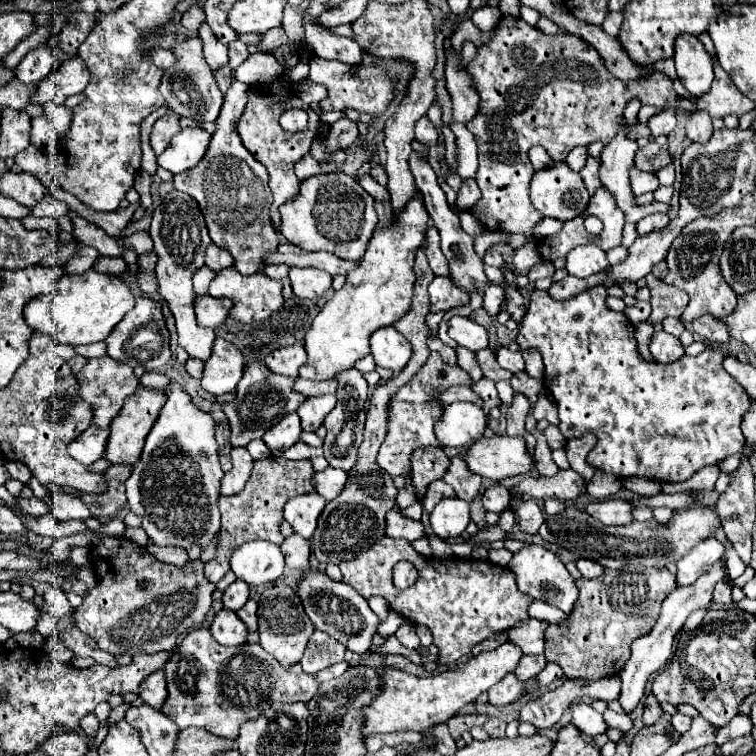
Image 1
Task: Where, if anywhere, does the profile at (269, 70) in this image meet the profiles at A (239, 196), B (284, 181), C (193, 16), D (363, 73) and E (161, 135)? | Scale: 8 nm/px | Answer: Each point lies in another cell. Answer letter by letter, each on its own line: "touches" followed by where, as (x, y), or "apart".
A: touches (243, 82)
B: touches (260, 83)
C: apart
D: apart
E: apart

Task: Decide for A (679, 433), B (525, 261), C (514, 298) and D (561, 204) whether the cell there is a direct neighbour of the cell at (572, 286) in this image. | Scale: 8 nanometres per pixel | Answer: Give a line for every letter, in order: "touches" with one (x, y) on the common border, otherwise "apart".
A: touches (574, 295)
B: apart
C: apart
D: apart

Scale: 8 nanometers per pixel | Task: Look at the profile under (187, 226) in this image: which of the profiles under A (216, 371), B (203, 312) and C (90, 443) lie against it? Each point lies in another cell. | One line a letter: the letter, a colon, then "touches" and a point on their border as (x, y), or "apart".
A: touches (211, 349)
B: touches (196, 317)
C: apart

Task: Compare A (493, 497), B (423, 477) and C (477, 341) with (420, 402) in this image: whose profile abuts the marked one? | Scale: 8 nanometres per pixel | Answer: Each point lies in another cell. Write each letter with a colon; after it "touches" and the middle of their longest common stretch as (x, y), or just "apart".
A: apart
B: touches (419, 448)
C: apart

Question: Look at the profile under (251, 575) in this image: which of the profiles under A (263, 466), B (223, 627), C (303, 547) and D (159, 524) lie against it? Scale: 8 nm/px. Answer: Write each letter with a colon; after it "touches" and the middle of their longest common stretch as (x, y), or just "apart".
A: touches (247, 542)
B: apart
C: touches (282, 553)
D: apart

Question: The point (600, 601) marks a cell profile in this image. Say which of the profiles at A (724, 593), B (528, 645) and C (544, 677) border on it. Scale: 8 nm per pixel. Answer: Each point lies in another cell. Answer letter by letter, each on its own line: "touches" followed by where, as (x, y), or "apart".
A: apart
B: touches (544, 639)
C: touches (557, 667)

